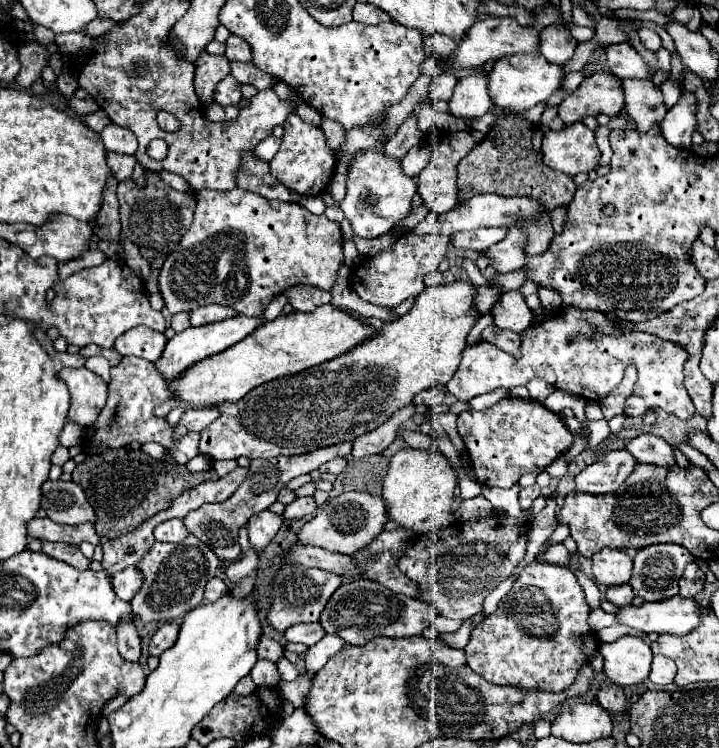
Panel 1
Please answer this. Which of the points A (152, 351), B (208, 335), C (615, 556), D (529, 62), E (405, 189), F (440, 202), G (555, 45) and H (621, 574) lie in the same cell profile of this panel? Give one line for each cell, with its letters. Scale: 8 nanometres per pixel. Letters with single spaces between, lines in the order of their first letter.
A
B
C H
D
E
F
G

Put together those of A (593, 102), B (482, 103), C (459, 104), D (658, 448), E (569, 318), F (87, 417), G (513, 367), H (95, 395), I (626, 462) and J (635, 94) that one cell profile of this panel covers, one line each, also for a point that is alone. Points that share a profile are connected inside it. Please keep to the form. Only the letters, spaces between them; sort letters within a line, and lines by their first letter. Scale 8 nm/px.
A
B C
D
E G
F H
I
J

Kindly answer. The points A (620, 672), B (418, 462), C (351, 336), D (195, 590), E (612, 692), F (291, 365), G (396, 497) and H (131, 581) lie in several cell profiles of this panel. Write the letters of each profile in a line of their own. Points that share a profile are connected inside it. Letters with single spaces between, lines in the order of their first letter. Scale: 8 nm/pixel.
A
B G
C F
D
E
H

